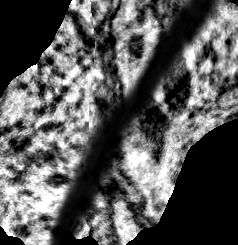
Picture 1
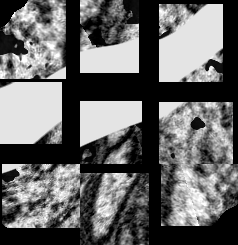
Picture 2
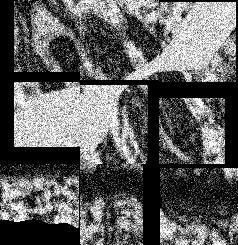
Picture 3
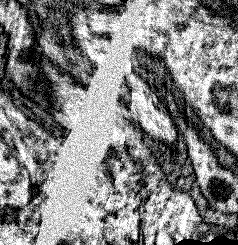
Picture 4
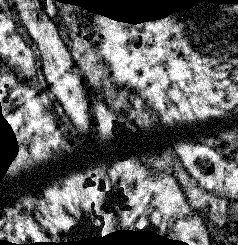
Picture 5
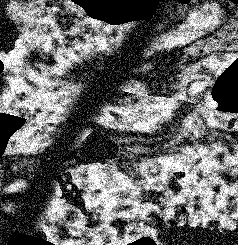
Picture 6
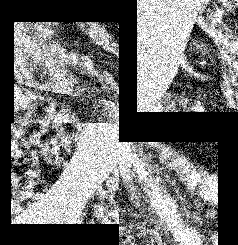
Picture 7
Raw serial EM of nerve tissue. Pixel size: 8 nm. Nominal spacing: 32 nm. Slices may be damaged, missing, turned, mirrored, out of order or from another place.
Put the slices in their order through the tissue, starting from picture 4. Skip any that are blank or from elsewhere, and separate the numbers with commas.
4, 5, 2, 6, 1, 7, 3

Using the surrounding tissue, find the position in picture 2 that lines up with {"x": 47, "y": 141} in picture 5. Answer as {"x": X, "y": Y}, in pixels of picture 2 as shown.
{"x": 48, "y": 48}

